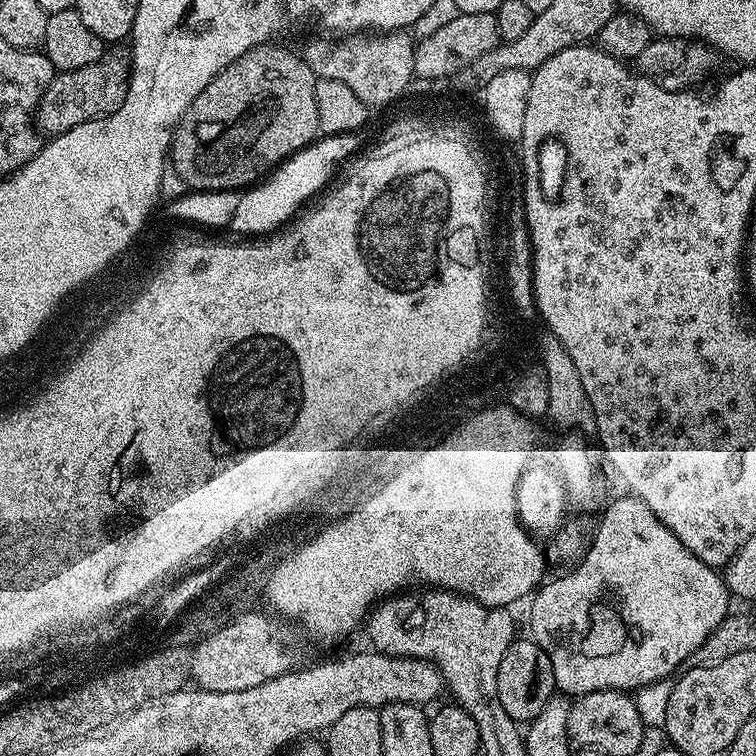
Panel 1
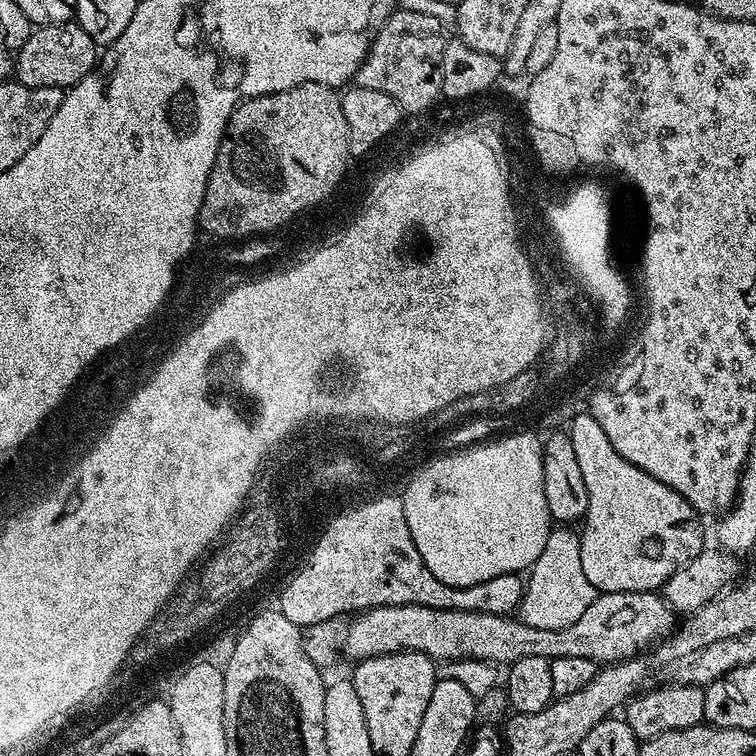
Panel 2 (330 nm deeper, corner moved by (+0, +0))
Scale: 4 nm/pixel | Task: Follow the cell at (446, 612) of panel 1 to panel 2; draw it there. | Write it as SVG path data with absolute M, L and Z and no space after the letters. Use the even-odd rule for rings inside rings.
M384 500L376 504L377 510L368 508L358 510L354 522L342 522L339 527L331 528L328 544L323 552L310 566L306 566L303 578L296 580L296 585L287 591L283 601L281 614L290 618L290 622L307 626L314 622L322 622L326 618L359 614L370 608L381 608L387 604L419 604L421 602L458 602L459 607L473 612L498 612L508 614L519 605L525 589L525 577L511 572L498 574L498 578L490 578L481 584L455 588L430 574L426 562L422 562L422 554L418 554L418 546L408 544L408 528L402 526L398 504ZM341 544L341 545L340 545ZM344 548L348 552L356 552L356 556L343 556ZM512 608L512 609L511 609Z

